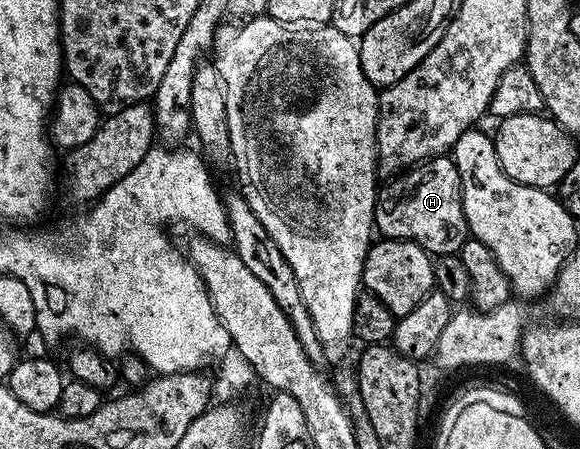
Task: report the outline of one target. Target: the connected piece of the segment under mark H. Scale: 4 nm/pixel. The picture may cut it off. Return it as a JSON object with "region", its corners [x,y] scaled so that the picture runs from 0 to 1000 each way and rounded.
{"region":[[[752,347],[676,394],[647,445],[647,512],[662,532],[716,539],[745,570],[790,566],[805,541],[809,514],[798,461],[795,392],[778,347]]]}

